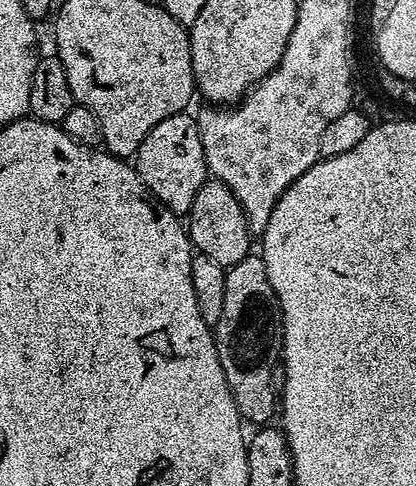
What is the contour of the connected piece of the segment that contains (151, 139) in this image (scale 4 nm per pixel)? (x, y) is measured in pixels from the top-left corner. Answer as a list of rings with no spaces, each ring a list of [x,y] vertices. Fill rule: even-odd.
[[[187,111],[168,115],[144,135],[144,143],[134,152],[134,170],[140,175],[144,187],[166,209],[179,215],[189,214],[192,203],[196,203],[196,191],[208,179],[204,143],[200,139],[197,116]]]

